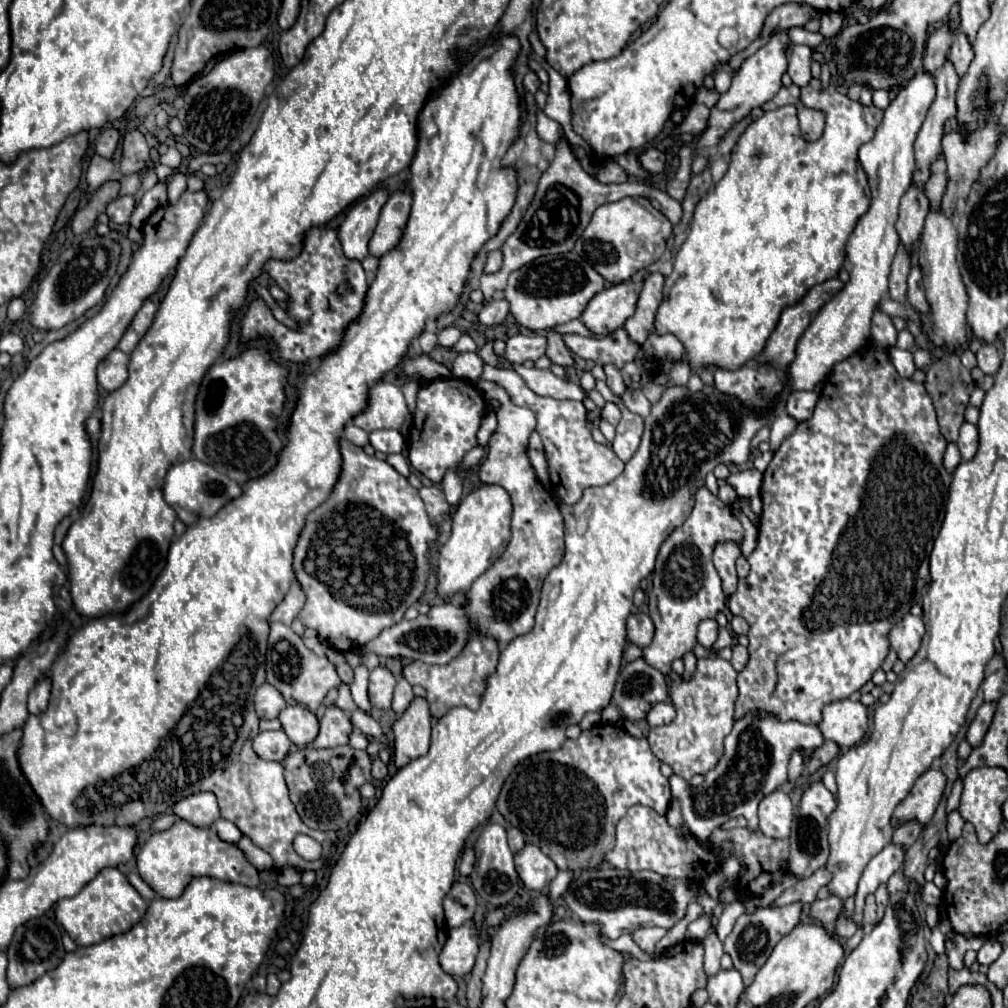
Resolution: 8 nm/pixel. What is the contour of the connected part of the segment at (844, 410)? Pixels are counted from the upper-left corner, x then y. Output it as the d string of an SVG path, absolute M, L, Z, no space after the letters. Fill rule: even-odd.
M868 342L862 350L848 356L846 360L838 362L828 378L824 380L824 390L816 404L816 410L810 420L798 424L796 432L782 442L782 446L774 452L770 460L764 480L762 480L762 514L760 514L760 528L758 528L758 542L754 552L746 558L750 564L750 574L738 580L738 590L728 598L728 608L734 616L742 616L750 624L748 632L748 652L750 660L742 672L738 672L738 700L734 708L734 718L740 720L748 714L768 712L774 714L780 722L802 722L808 726L818 726L822 720L822 708L834 700L844 700L852 692L860 690L872 674L882 666L888 650L890 640L888 632L894 624L898 624L912 608L912 604L922 600L922 588L930 582L928 558L932 552L934 538L940 532L944 512L946 512L946 498L950 488L950 472L942 466L942 456L946 450L946 438L938 430L936 412L932 406L932 398L928 396L924 384L918 384L910 378L902 378L890 362L886 350L876 348Z

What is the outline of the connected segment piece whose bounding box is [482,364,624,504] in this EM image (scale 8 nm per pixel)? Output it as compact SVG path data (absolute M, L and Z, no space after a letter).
M486 364L482 372L482 380L492 380L500 384L516 406L528 406L536 414L536 420L538 420L536 432L540 434L544 442L550 476L554 482L558 482L556 492L566 504L576 504L584 488L606 486L608 482L612 482L616 476L622 474L624 462L614 454L610 446L602 446L594 442L590 430L586 428L586 408L582 402L554 400L554 398L538 396L526 386L526 382L522 382L522 378L512 368L494 368Z

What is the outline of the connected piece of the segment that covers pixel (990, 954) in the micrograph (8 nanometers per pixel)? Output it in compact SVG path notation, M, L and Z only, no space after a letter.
M988 940L988 942L980 948L980 952L978 952L978 962L990 966L990 964L1000 956L1000 952L1002 952L1002 944L1000 944L1000 942L994 942L994 940Z

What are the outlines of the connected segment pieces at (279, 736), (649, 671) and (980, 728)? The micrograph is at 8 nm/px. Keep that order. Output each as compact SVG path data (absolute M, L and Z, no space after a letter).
M278 730L278 732L260 732L254 738L252 746L254 746L254 752L260 758L274 760L274 762L282 762L286 758L286 754L290 752L292 742L284 734L284 730Z
M642 658L626 664L618 676L612 704L620 710L622 718L644 720L650 708L668 698L664 676L648 666Z
M984 702L978 708L978 714L976 714L976 718L972 720L972 724L970 724L968 732L966 732L966 740L968 740L968 744L972 748L976 748L976 746L982 744L988 728L990 728L990 722L992 722L992 716L994 716L994 708L996 708L994 702L990 702L990 704Z

